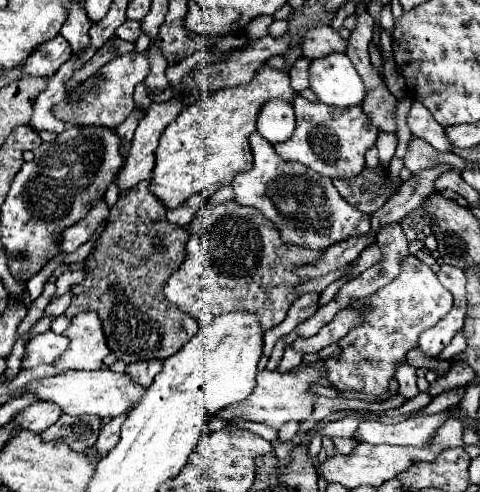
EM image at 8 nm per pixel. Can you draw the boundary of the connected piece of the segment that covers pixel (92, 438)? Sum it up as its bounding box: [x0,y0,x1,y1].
[41,415,101,451]

